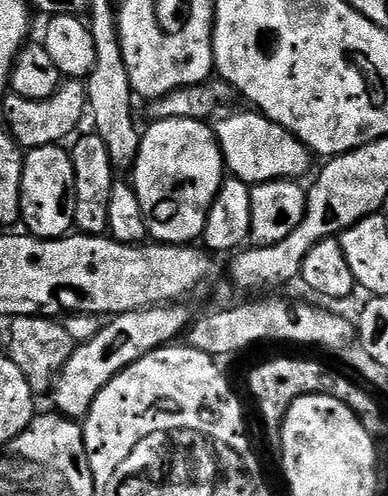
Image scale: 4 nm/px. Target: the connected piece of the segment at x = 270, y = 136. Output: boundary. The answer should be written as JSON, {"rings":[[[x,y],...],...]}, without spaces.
{"rings":[[[255,110],[247,111],[240,112],[237,116],[224,114],[215,121],[216,140],[220,144],[220,153],[224,156],[227,171],[249,186],[306,175],[308,167],[314,161],[313,153],[308,151],[308,147],[293,132],[287,132],[268,117],[261,116]]]}

